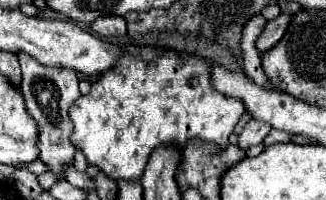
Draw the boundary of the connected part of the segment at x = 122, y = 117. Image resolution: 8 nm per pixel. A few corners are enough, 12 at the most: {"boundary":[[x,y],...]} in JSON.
{"boundary":[[123,57],[69,109],[71,143],[141,181],[157,147],[225,149],[241,101],[201,57]]}

